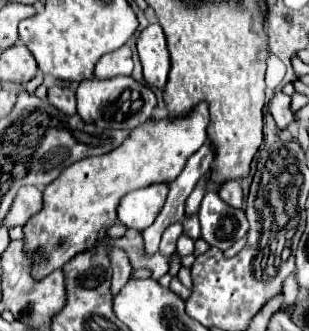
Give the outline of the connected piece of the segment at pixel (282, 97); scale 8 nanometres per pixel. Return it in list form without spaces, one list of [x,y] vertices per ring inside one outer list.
[[[273,93],[271,101],[269,101],[269,111],[277,123],[279,129],[285,129],[291,121],[293,121],[293,111],[291,111],[291,97],[287,97],[285,93]]]

